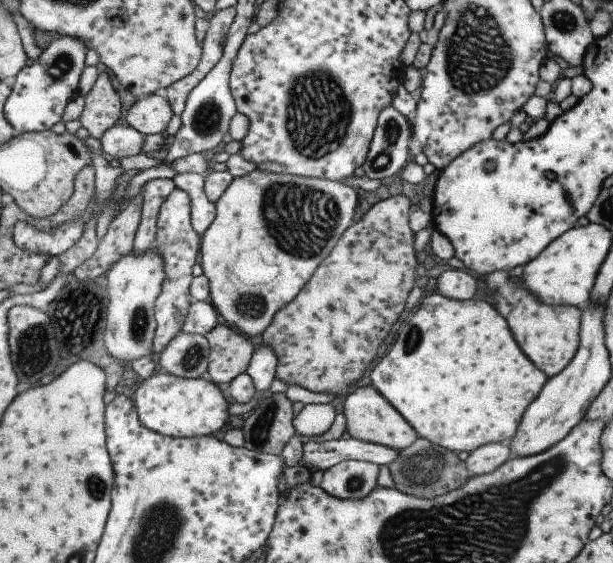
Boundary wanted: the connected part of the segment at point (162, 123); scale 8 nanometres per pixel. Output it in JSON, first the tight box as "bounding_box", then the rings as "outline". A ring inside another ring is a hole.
{"bounding_box":[126,94,173,135],"outline":[[[152,94],[139,99],[138,103],[128,110],[126,121],[130,127],[145,135],[164,135],[173,115],[172,105],[168,99]]]}

